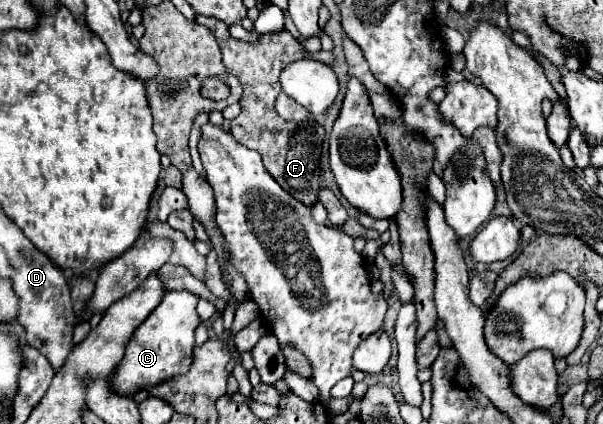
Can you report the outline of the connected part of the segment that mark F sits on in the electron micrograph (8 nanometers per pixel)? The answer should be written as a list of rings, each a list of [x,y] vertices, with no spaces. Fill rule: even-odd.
[[[196,16],[198,24],[204,24],[214,32],[218,45],[222,48],[222,58],[226,64],[226,70],[234,74],[244,88],[242,94],[242,114],[232,120],[232,136],[252,148],[258,150],[264,158],[266,170],[274,176],[274,180],[290,192],[294,198],[310,206],[318,198],[320,190],[320,152],[324,142],[324,128],[316,120],[308,120],[308,126],[298,126],[296,122],[286,122],[278,116],[274,102],[280,94],[280,72],[286,64],[304,58],[304,48],[290,32],[274,32],[274,34],[262,34],[260,42],[246,44],[242,40],[232,38],[228,26],[224,22],[206,16]]]

